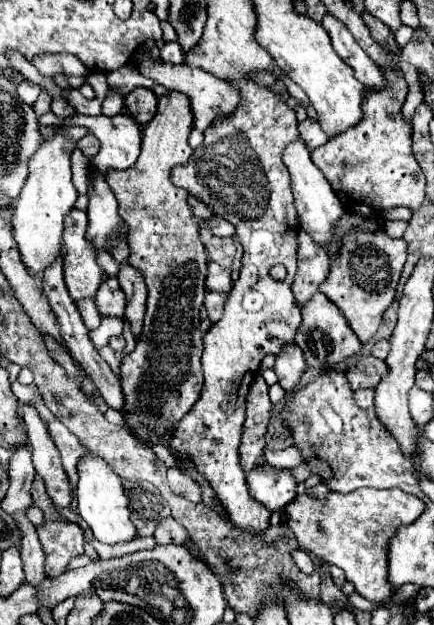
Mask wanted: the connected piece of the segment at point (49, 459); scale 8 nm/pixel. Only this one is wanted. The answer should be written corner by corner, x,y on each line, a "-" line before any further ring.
33,404
23,406
23,420
27,426
27,438
33,450
33,464
47,484
47,494
57,506
69,506
71,484
61,466
61,458
53,444
53,438
47,432
47,424
39,418

